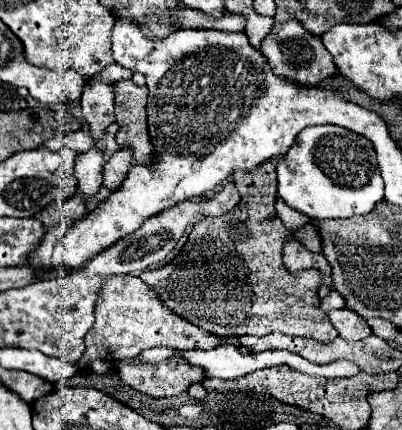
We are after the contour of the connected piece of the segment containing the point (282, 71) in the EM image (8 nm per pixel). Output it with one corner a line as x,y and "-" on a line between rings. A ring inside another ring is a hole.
287,21
283,25
275,25
273,31
269,33
269,37
263,39
261,53
265,55
267,63
271,65
271,71
277,77
293,81
297,85
317,85
325,77
333,77
337,73
333,57
323,47
321,39
319,37
311,37
311,33
307,33
299,25
299,21

